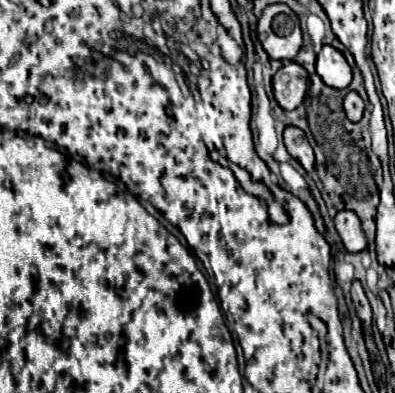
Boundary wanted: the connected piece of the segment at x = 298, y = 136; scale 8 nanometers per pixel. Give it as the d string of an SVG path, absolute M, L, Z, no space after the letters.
M286 127L284 131L284 145L288 149L288 153L298 159L302 163L302 167L310 173L314 169L314 151L304 135L302 129L298 127Z

